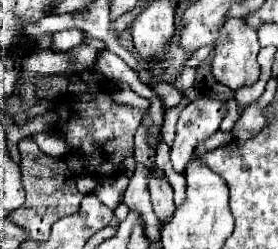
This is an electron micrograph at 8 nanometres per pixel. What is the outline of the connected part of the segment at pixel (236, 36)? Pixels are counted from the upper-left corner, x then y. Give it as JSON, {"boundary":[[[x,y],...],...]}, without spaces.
{"boundary":[[[229,18],[223,28],[223,36],[219,38],[219,44],[215,48],[215,78],[231,90],[257,82],[257,52],[259,40],[255,28],[251,28],[243,18]]]}

